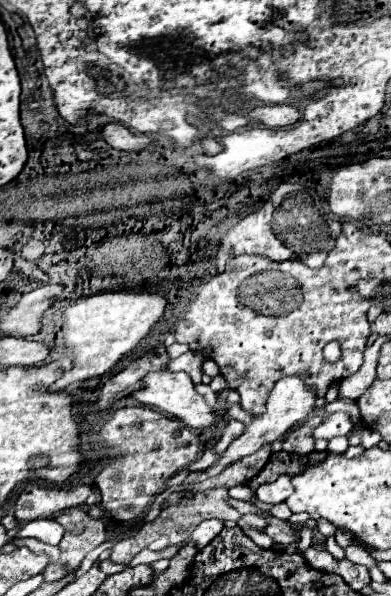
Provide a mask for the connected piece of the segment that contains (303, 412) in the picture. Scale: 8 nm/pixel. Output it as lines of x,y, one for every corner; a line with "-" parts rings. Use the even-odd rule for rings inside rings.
285,376
285,378
281,378
275,384
275,388
271,390
271,396
267,400
267,412
261,414
261,416
257,416
251,422
251,426
247,428
247,432
243,432
243,436
239,436
237,440
233,440
231,446
225,450
225,454
221,454
219,460
209,470
205,470
201,476
197,476
195,482
203,482
207,478
219,476
227,464
233,464
235,460
241,460
243,456
255,454
259,448
263,448
263,444
273,444
275,440
283,438
291,428
295,428
297,424
301,424
311,414
313,404
315,404
315,394
307,390
307,386
303,384
301,376

